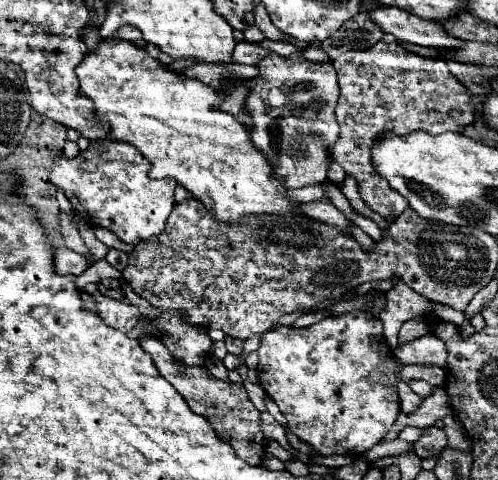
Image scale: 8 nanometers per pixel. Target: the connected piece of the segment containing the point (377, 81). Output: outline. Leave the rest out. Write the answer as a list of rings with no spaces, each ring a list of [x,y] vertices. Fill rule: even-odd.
[[[395,36],[383,38],[369,50],[350,50],[331,60],[337,72],[341,96],[335,108],[341,136],[331,150],[335,162],[343,166],[347,176],[353,176],[363,202],[381,216],[399,216],[409,208],[401,194],[387,186],[385,178],[375,174],[371,166],[371,146],[385,132],[394,130],[405,136],[423,130],[429,134],[463,132],[475,120],[475,106],[465,86],[451,74],[446,61],[419,56],[409,52]],[[411,76],[411,78],[409,78]],[[423,98],[423,100],[407,100]]]

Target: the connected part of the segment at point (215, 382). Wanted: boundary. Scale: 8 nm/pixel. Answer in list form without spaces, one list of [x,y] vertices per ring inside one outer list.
[[[155,336],[139,338],[139,346],[155,360],[155,368],[159,370],[159,374],[177,388],[177,392],[185,398],[189,408],[195,414],[209,420],[217,438],[231,444],[235,454],[241,460],[245,460],[247,464],[261,464],[263,462],[265,448],[263,448],[259,410],[253,406],[253,402],[247,396],[247,390],[241,384],[223,382],[199,366],[183,366],[183,362],[175,362],[175,358],[171,358],[171,352],[167,350],[167,346],[163,346],[163,340],[159,340]]]

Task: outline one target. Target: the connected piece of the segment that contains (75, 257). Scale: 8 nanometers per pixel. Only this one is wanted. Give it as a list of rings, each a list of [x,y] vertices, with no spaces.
[[[57,248],[55,250],[55,272],[57,274],[73,274],[79,276],[89,268],[89,262],[85,256],[69,250],[69,248]]]

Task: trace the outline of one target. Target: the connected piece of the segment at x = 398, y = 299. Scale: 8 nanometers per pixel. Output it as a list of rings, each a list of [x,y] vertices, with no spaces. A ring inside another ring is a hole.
[[[393,278],[393,282],[395,282],[395,288],[387,292],[387,304],[379,314],[379,320],[385,326],[383,334],[391,350],[397,348],[397,334],[403,322],[411,318],[421,318],[421,316],[435,318],[433,304],[427,298],[423,298],[421,294],[417,294],[415,290],[411,290],[405,282],[397,278]]]

